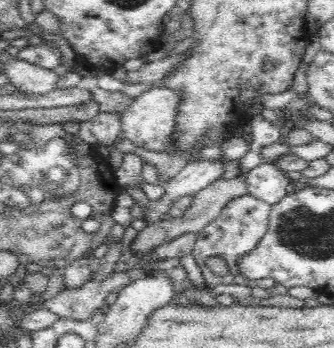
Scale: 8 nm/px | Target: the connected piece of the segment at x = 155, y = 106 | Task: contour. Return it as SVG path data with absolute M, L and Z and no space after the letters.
M158 86L150 88L133 98L133 103L121 116L121 130L126 132L126 138L140 148L154 150L155 152L171 152L174 148L175 120L180 95L171 88Z

